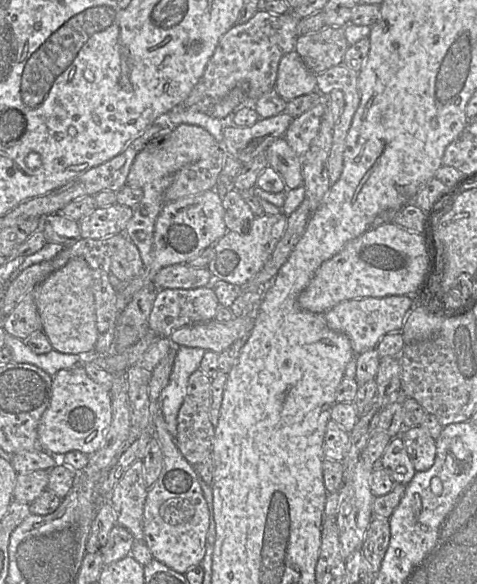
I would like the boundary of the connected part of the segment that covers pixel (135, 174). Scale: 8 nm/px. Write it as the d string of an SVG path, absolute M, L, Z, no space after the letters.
M181 124L172 129L162 131L152 138L143 150L137 154L130 168L126 185L143 188L155 180L174 175L187 165L206 159L219 148L221 148L221 144L209 132L196 125Z

